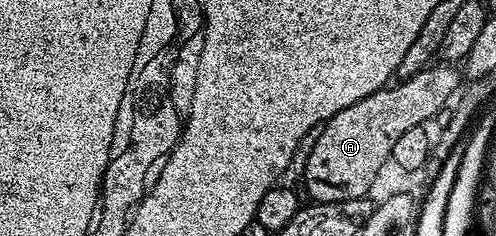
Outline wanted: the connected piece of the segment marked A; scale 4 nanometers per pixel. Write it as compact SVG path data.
M430 65L425 68L425 70L420 71L419 73L415 73L415 77L411 77L410 79L406 79L404 81L398 82L396 85L398 87L393 87L394 85L386 85L381 88L380 91L376 91L375 93L369 94L367 97L363 97L362 99L354 99L351 105L347 105L342 111L339 113L335 113L334 115L329 116L329 120L324 126L320 128L316 132L315 138L312 140L313 148L309 151L309 156L305 159L305 187L309 190L309 195L314 199L317 203L349 203L352 199L361 199L365 194L368 193L369 190L373 187L373 182L377 179L377 174L380 173L381 170L384 169L385 163L390 162L391 156L393 154L393 150L395 149L395 141L399 141L402 137L407 133L407 129L415 129L416 127L428 124L428 119L432 117L432 115L437 115L441 110L444 109L445 106L449 103L449 98L452 97L453 94L457 91L457 86L460 85L462 76L459 74L457 76L456 66L453 65L441 65L445 67L437 67L438 65Z

